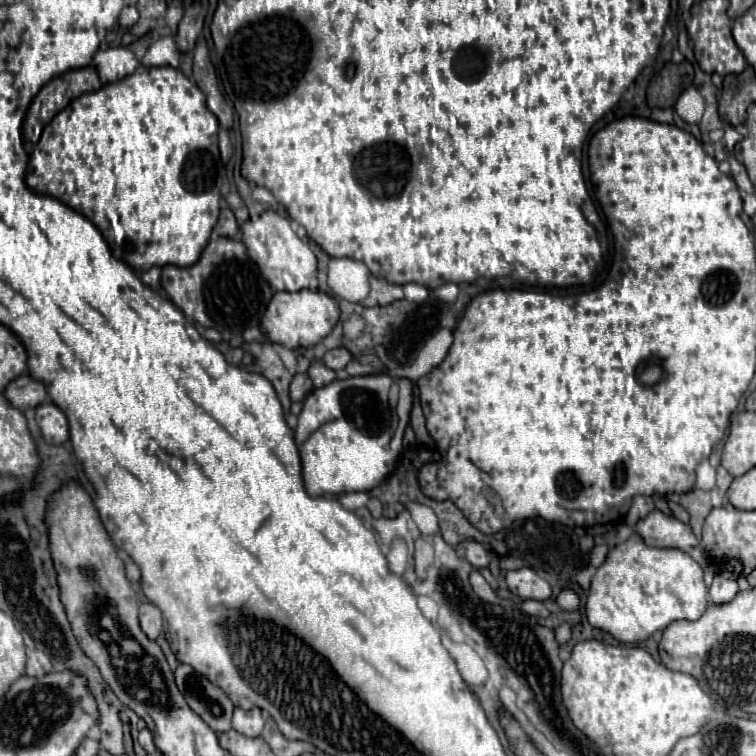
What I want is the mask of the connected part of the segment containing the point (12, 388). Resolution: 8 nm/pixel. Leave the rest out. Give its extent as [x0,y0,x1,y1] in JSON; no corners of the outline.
[3,373,47,409]

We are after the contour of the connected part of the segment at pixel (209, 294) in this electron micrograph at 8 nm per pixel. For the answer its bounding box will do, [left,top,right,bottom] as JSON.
[161,235,271,331]

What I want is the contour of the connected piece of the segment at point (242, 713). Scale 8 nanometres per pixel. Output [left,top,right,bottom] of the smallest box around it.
[233,707,263,737]

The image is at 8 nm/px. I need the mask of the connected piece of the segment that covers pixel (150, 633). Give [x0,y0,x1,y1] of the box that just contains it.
[139,603,163,641]

